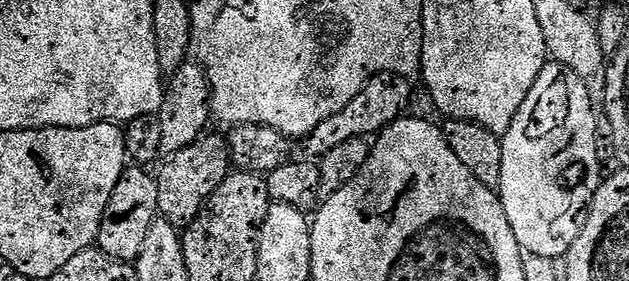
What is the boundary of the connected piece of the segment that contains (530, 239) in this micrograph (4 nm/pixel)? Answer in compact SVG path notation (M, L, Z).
M552 64L542 68L522 108L518 108L514 124L502 136L502 180L498 193L520 249L526 254L559 260L567 255L580 235L582 219L592 205L592 197L602 186L602 167L596 151L597 111L592 110L592 98L588 94L556 94L555 69Z

